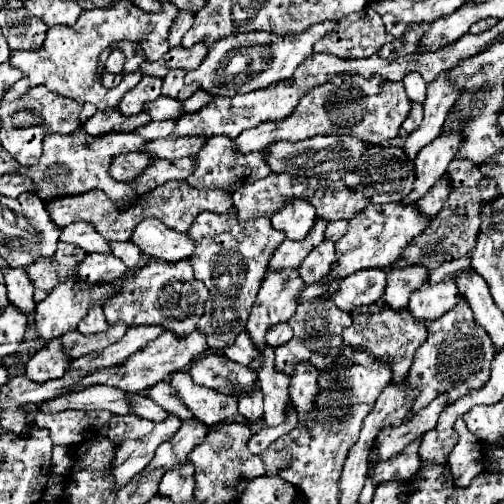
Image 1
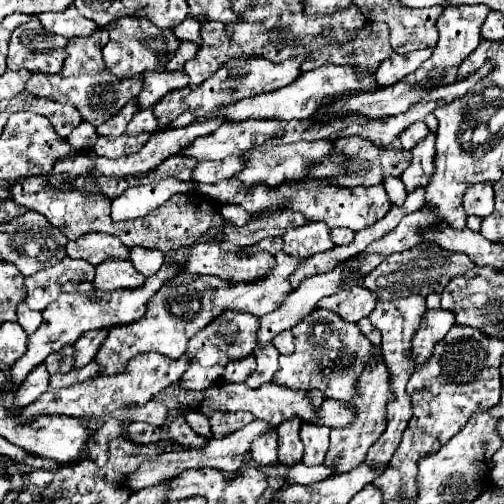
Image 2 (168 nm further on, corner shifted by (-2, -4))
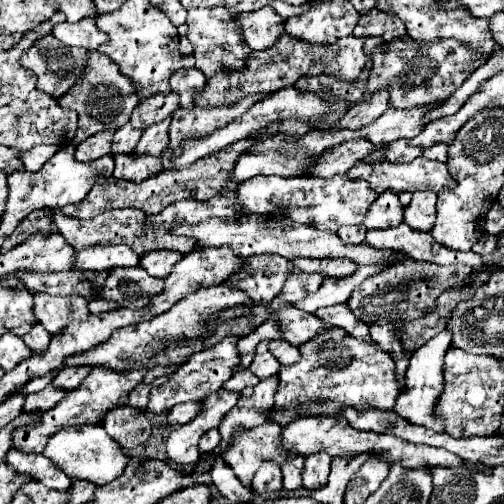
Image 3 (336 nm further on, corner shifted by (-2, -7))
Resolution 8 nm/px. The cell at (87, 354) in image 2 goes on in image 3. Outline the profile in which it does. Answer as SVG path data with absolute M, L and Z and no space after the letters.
M64 368L58 372L58 376L52 380L52 384L56 384L56 388L74 390L88 376L88 372L90 372L90 368Z

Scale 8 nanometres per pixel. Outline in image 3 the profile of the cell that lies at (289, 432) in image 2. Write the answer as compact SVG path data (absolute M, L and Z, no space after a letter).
M298 456L292 462L286 462L282 466L284 488L286 490L298 490L298 488L302 488L302 470L304 470L304 456Z

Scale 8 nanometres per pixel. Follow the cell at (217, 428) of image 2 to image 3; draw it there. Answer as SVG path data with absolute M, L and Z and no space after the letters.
M266 422L252 430L236 432L234 442L222 454L222 460L234 470L236 478L244 486L250 486L258 464L262 464L264 460L272 460L282 466L296 456L298 454L280 448L280 426L274 422Z

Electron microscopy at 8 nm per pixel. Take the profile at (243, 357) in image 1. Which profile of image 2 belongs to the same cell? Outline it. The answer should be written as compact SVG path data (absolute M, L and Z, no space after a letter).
M254 355L244 357L242 361L230 361L224 369L224 379L232 381L232 383L242 383L246 381L246 377L256 369L256 359Z

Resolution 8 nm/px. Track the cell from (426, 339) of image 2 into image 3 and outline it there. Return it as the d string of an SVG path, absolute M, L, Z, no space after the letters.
M444 330L432 340L428 340L424 346L420 346L416 352L412 352L408 370L404 374L404 392L400 392L394 406L394 412L400 418L408 420L410 424L424 426L436 432L444 432L444 422L436 420L434 410L436 410L436 400L440 398L440 392L444 392L444 354L450 348L450 340L452 340L452 334Z

